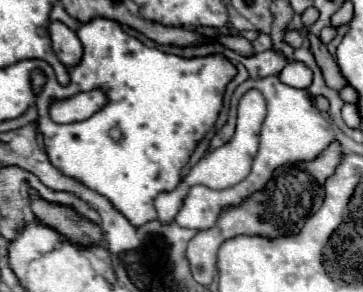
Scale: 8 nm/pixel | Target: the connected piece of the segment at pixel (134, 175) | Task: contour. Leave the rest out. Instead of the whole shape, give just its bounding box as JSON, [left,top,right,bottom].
[36,18,238,226]

